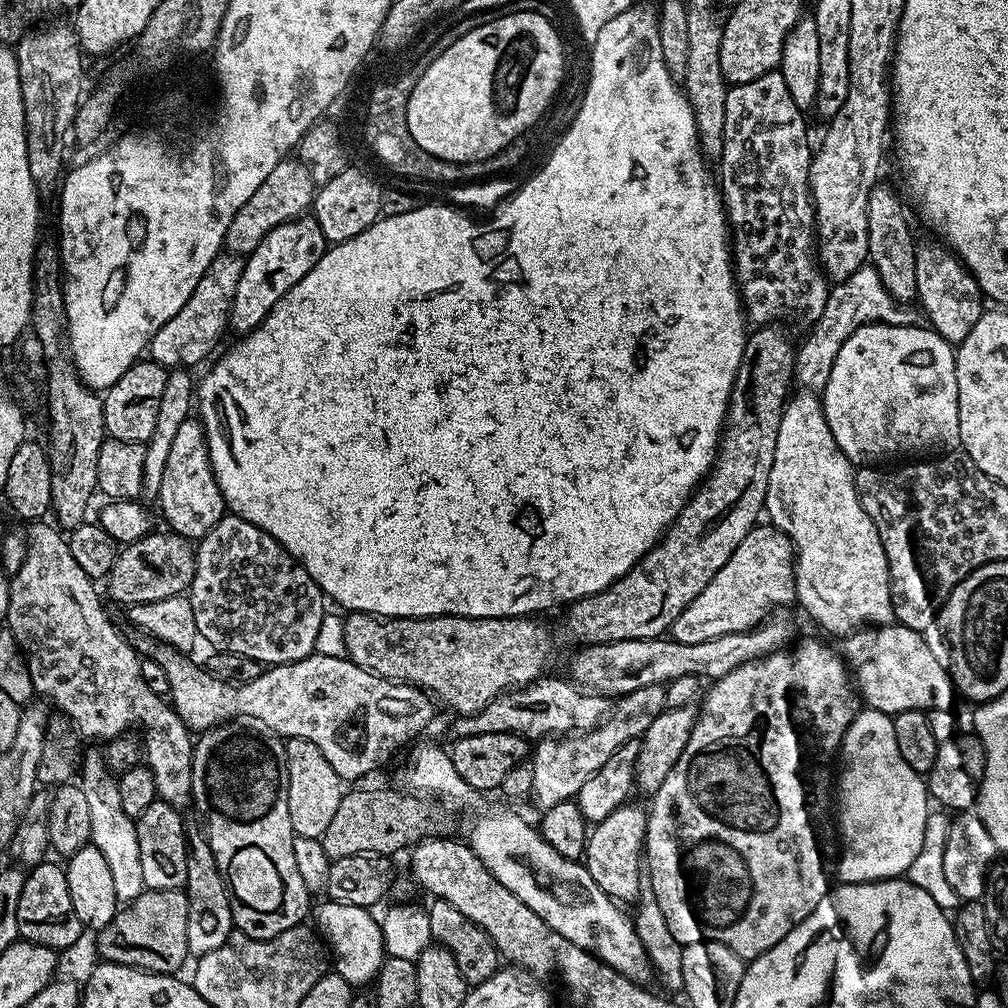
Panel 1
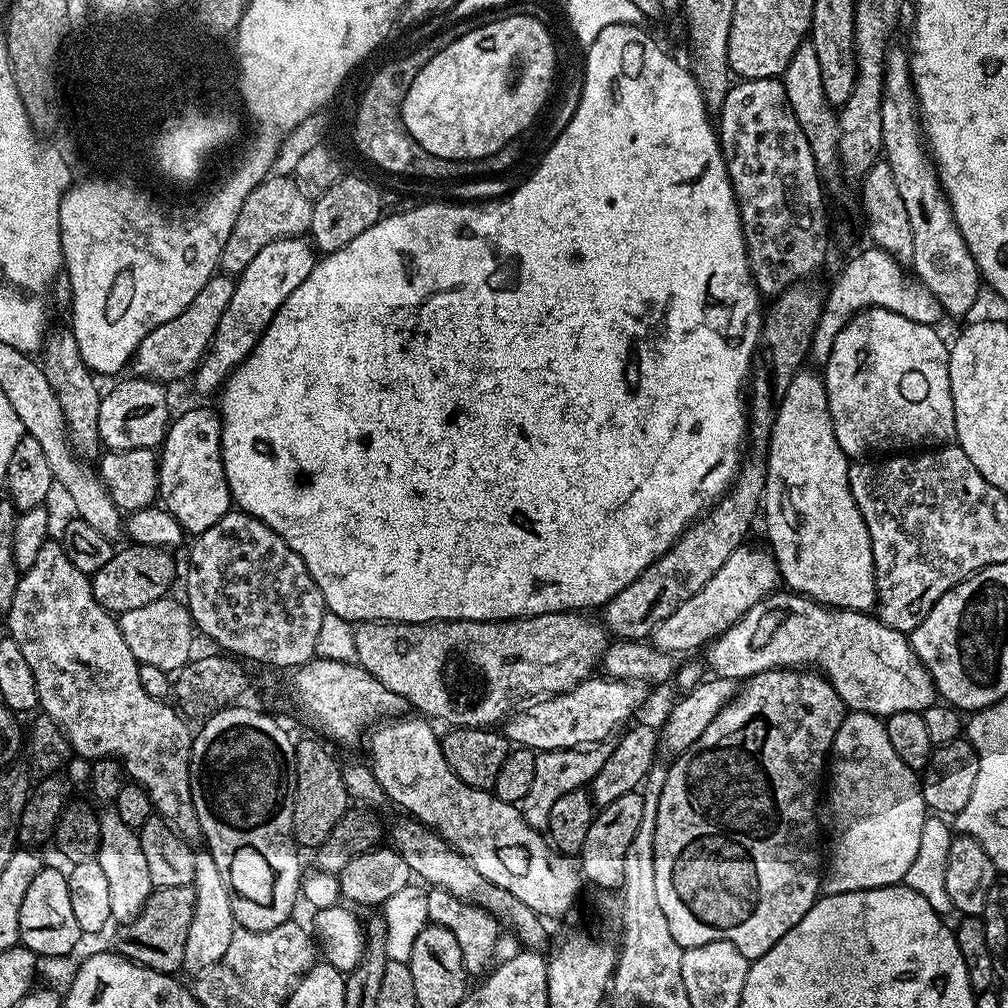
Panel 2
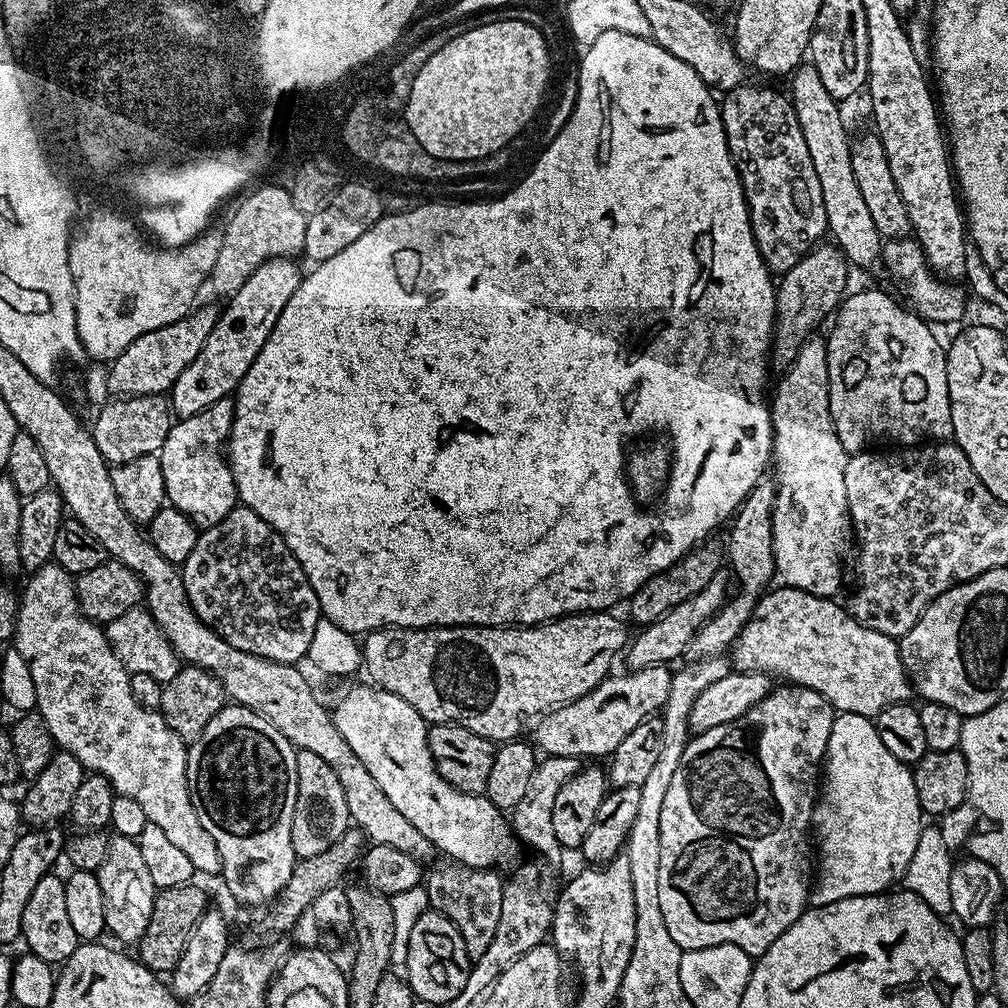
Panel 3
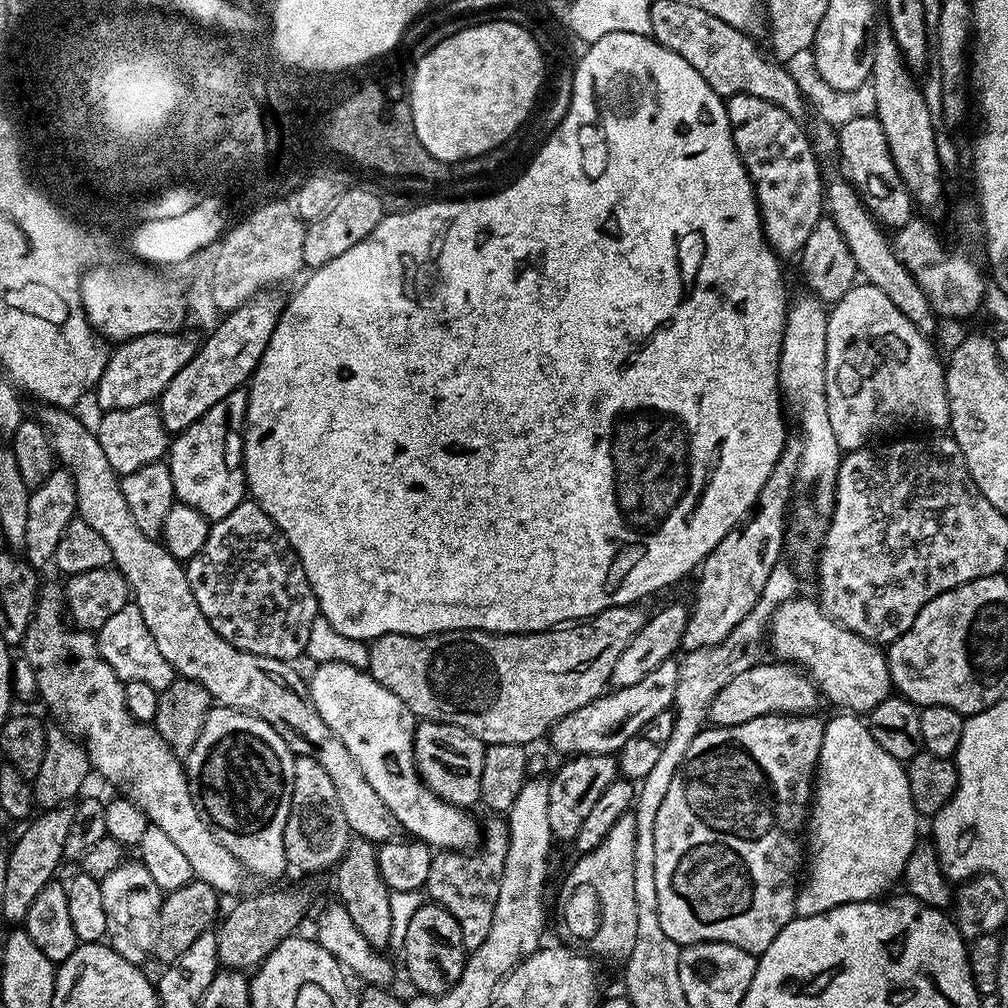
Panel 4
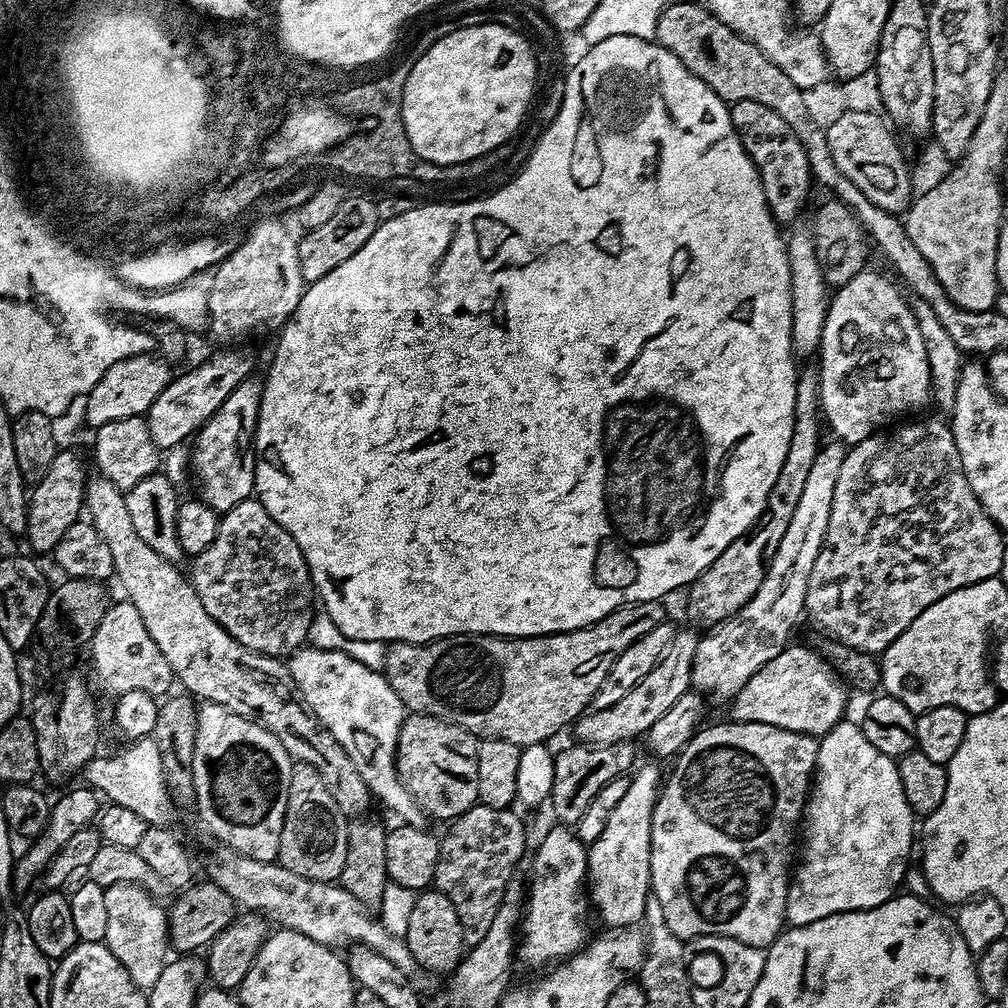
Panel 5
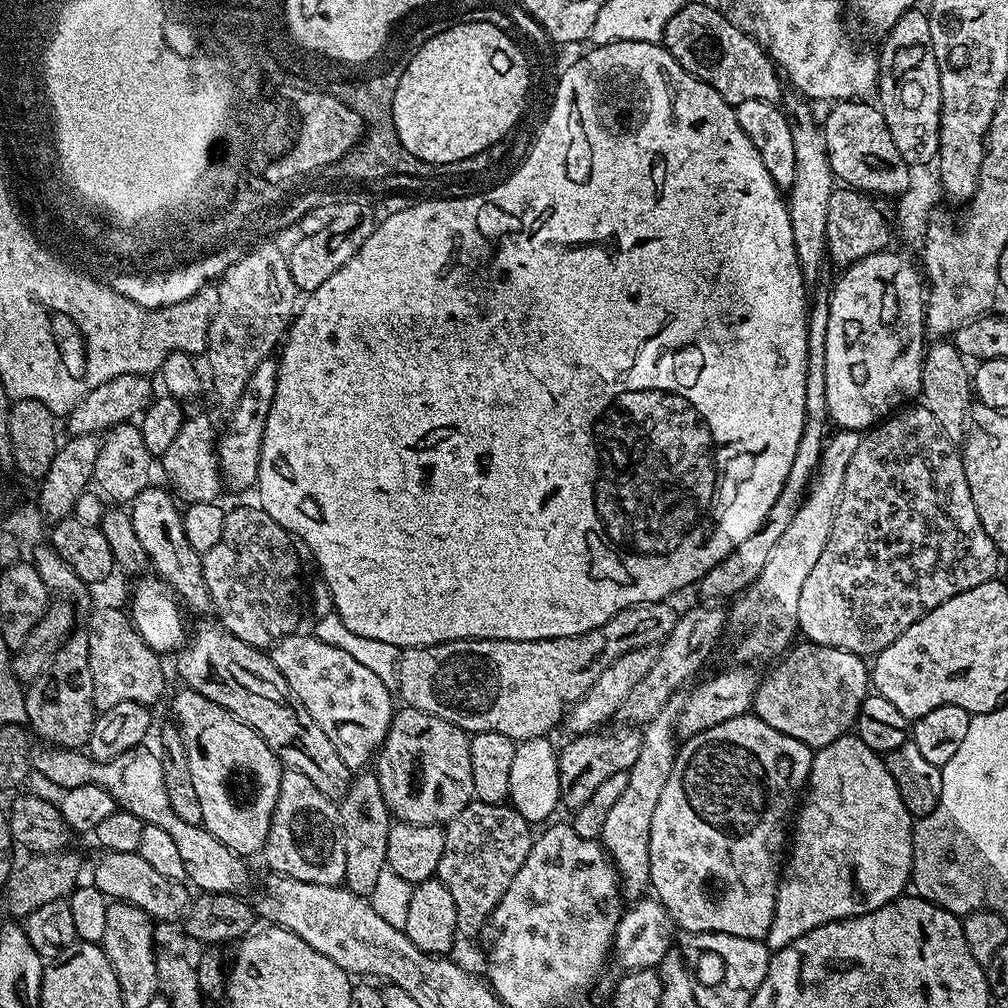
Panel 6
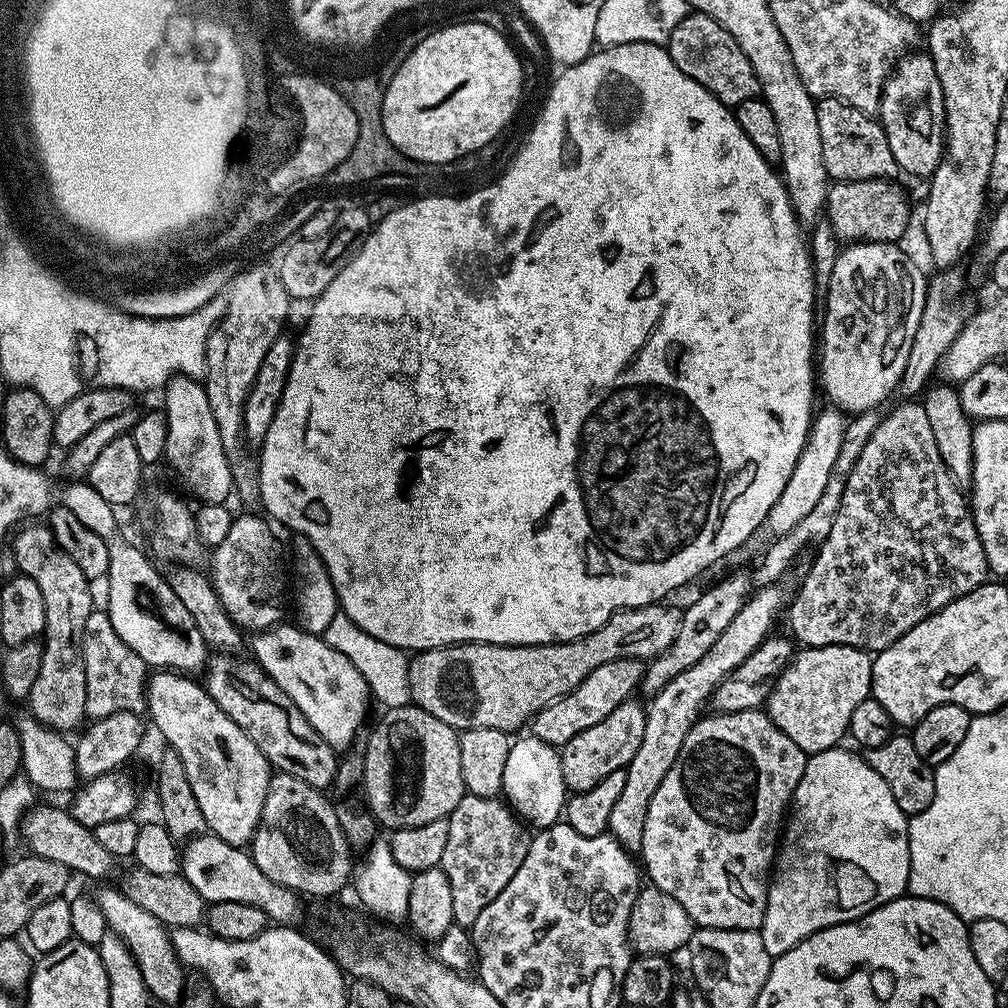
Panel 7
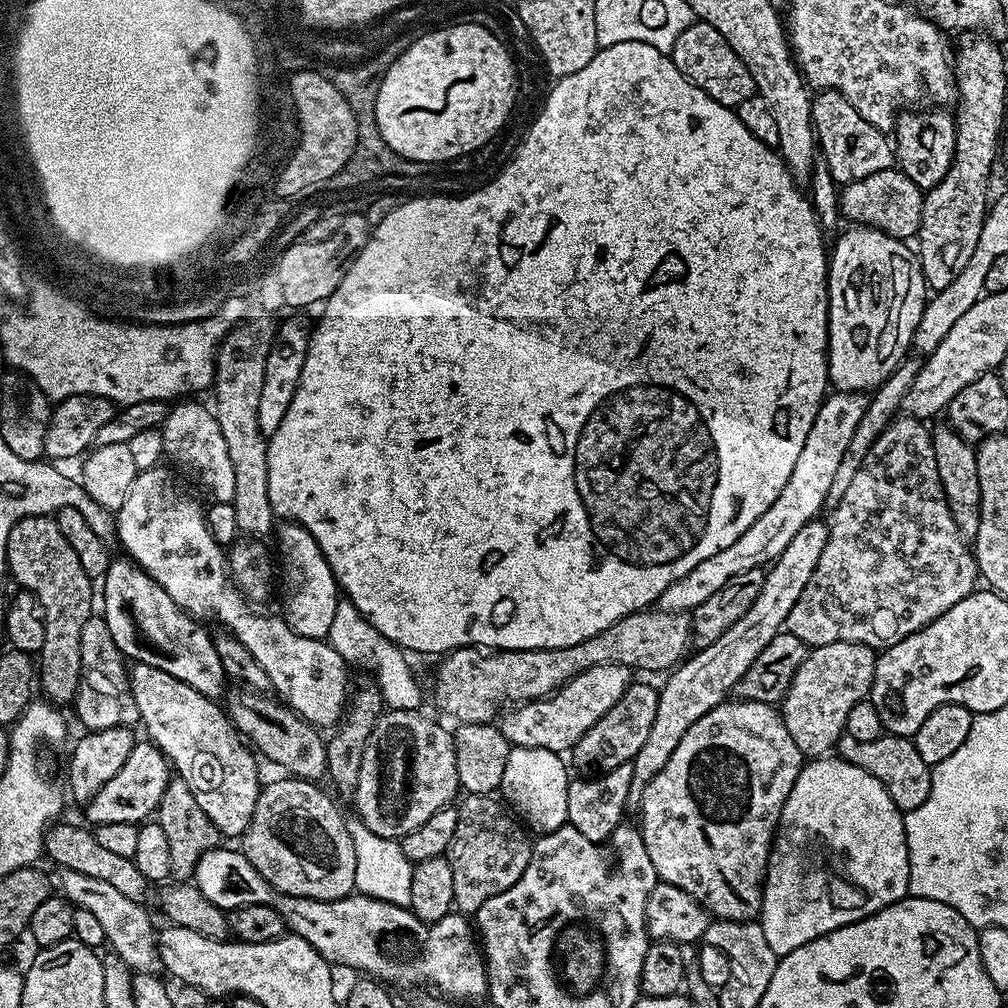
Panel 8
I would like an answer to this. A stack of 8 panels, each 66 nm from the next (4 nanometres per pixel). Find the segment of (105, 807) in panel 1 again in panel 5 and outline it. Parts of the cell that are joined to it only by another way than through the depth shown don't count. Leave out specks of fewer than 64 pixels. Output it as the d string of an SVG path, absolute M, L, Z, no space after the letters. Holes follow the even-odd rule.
M115 884L104 889L106 894L106 934L103 943L122 962L126 974L141 990L147 990L158 982L166 957L170 952L168 942L168 913L157 897L137 884Z

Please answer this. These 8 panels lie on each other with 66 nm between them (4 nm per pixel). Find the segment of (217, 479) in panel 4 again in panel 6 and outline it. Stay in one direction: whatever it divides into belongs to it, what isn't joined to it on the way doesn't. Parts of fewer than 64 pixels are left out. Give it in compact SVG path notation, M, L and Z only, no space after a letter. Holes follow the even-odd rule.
M269 358L262 361L258 370L250 378L247 390L242 398L231 409L228 429L219 433L215 441L215 454L219 461L220 478L225 489L232 492L244 492L247 488L255 489L260 479L260 447L262 434L266 426L266 418L270 414L270 402L274 398L274 390L278 390L279 363Z

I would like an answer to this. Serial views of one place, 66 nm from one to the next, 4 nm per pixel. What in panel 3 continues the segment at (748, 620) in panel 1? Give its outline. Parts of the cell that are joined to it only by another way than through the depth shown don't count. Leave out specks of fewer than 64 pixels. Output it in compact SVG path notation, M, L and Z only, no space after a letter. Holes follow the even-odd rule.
M718 574L706 587L698 590L694 598L686 598L686 602L678 602L674 610L670 610L660 620L653 624L645 624L639 629L640 633L631 637L626 648L628 656L628 668L634 672L641 672L643 668L658 666L659 664L671 665L688 648L688 643L696 640L696 632L717 611L725 605L726 597L729 595L728 584L723 580L723 575Z

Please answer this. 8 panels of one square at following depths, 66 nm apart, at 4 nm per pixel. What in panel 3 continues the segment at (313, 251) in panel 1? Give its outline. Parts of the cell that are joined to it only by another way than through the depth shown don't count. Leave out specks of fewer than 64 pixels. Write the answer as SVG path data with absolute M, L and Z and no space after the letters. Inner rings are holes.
M287 256L267 260L235 294L227 297L225 304L228 305L223 305L214 330L210 330L210 338L206 338L206 346L198 350L198 358L172 383L170 403L177 417L198 414L206 410L206 406L214 406L214 402L229 399L235 393L246 370L254 366L254 358L258 358L262 346L266 346L266 338L270 338L282 310L286 310L286 302L290 302L294 290L298 290L302 271L296 262Z

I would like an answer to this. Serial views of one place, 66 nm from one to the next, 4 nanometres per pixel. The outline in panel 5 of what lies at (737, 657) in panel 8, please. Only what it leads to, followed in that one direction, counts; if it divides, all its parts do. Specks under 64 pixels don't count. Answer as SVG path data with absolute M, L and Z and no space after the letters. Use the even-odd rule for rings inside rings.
M640 762L628 776L628 781L630 786L614 806L602 834L598 834L593 844L587 845L590 900L596 903L596 912L608 923L609 929L639 925L652 890L652 811L662 787L662 772L660 776L660 768L656 764Z

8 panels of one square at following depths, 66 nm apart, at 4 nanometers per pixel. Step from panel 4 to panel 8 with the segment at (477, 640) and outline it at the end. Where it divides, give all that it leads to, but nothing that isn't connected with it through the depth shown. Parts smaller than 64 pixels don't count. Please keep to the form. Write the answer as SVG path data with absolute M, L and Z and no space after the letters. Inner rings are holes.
M659 610L631 612L628 616L623 616L618 622L614 622L614 626L594 634L594 638L586 638L586 642L566 646L565 648L535 648L534 650L522 650L521 652L492 650L487 654L475 646L456 648L447 653L441 659L444 661L437 666L436 685L433 686L432 692L436 695L437 706L446 715L457 716L455 719L459 723L486 724L497 719L498 713L505 707L503 704L507 700L516 700L512 702L539 700L541 696L551 695L568 680L573 680L578 674L582 674L582 670L586 670L595 664L621 664L633 670L641 668L644 672L667 673L675 668L681 660L685 659L691 639L692 618L689 613L661 612Z

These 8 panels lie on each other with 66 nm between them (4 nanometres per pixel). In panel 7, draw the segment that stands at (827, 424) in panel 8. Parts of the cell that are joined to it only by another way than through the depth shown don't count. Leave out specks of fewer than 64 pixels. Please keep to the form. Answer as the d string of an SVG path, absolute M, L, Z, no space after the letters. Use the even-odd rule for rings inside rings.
M827 407L811 421L808 440L790 474L790 482L786 482L786 490L778 494L778 502L774 502L770 514L766 514L762 532L768 538L785 536L790 530L794 530L794 526L798 526L798 522L802 522L802 518L806 518L806 514L814 510L818 498L822 498L822 493L826 491L826 481L830 479L830 470L834 470L834 462L838 459L838 450L841 449L843 434L849 422L849 417L839 408Z

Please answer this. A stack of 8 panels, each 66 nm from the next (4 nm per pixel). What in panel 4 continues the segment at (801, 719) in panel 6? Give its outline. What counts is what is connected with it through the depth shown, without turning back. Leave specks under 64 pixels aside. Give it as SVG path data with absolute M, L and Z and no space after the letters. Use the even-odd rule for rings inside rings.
M761 662L750 666L750 670L742 670L742 674L730 678L726 686L714 698L708 711L709 725L725 728L738 726L742 722L750 722L763 716L803 716L817 711L816 703L822 697L807 672L787 662Z

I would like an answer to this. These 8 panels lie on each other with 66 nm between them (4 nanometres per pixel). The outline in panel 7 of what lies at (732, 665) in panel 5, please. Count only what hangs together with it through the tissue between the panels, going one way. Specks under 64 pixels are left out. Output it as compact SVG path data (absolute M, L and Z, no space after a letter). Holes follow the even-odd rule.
M879 407L859 412L849 419L846 432L843 434L841 449L838 450L838 459L834 462L834 470L830 470L830 479L826 481L826 491L822 493L822 498L818 498L814 510L810 510L810 514L806 514L806 518L802 518L802 522L798 522L798 526L794 526L794 530L790 530L785 536L779 536L769 543L772 545L765 550L764 557L760 560L760 569L755 569L754 572L754 580L757 585L777 583L781 579L779 576L795 562L796 555L807 544L815 545L828 537L830 526L834 526L834 518L838 514L838 506L842 502L842 490L846 490L846 478L850 478L850 470L854 470L854 462L858 462L863 447L874 434L874 430L884 421L885 415L885 409Z

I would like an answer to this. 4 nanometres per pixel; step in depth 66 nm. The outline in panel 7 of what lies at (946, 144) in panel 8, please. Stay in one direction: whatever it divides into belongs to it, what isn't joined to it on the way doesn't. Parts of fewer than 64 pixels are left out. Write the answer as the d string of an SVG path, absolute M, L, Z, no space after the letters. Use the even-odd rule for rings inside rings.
M924 54L912 55L897 59L880 96L878 119L890 142L897 169L908 176L930 178L944 156L944 95L934 62Z

